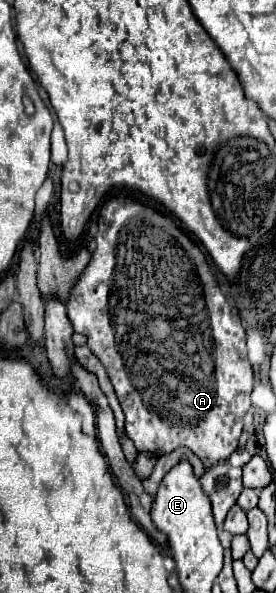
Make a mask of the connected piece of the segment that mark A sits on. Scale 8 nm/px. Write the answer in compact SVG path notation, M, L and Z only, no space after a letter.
M115 197L113 201L109 201L111 209L111 217L103 217L101 223L105 223L103 235L97 235L97 251L93 253L87 269L83 271L83 275L79 277L79 281L73 287L71 299L67 301L67 315L73 323L75 333L81 333L87 337L87 345L91 349L91 353L103 363L111 385L121 401L123 413L125 413L125 429L127 435L133 439L137 451L143 453L153 453L153 455L165 455L175 451L177 447L187 447L193 453L197 453L197 457L203 461L203 465L207 469L211 469L213 465L225 461L239 445L239 435L243 431L243 415L249 411L251 407L251 387L253 387L253 369L251 363L247 359L247 347L245 347L245 329L241 325L239 319L235 319L231 315L231 307L225 299L225 295L221 293L211 267L203 255L203 251L199 249L199 245L195 245L195 241L191 237L187 237L171 217L165 217L163 213L145 207L139 201L133 201L129 197Z

